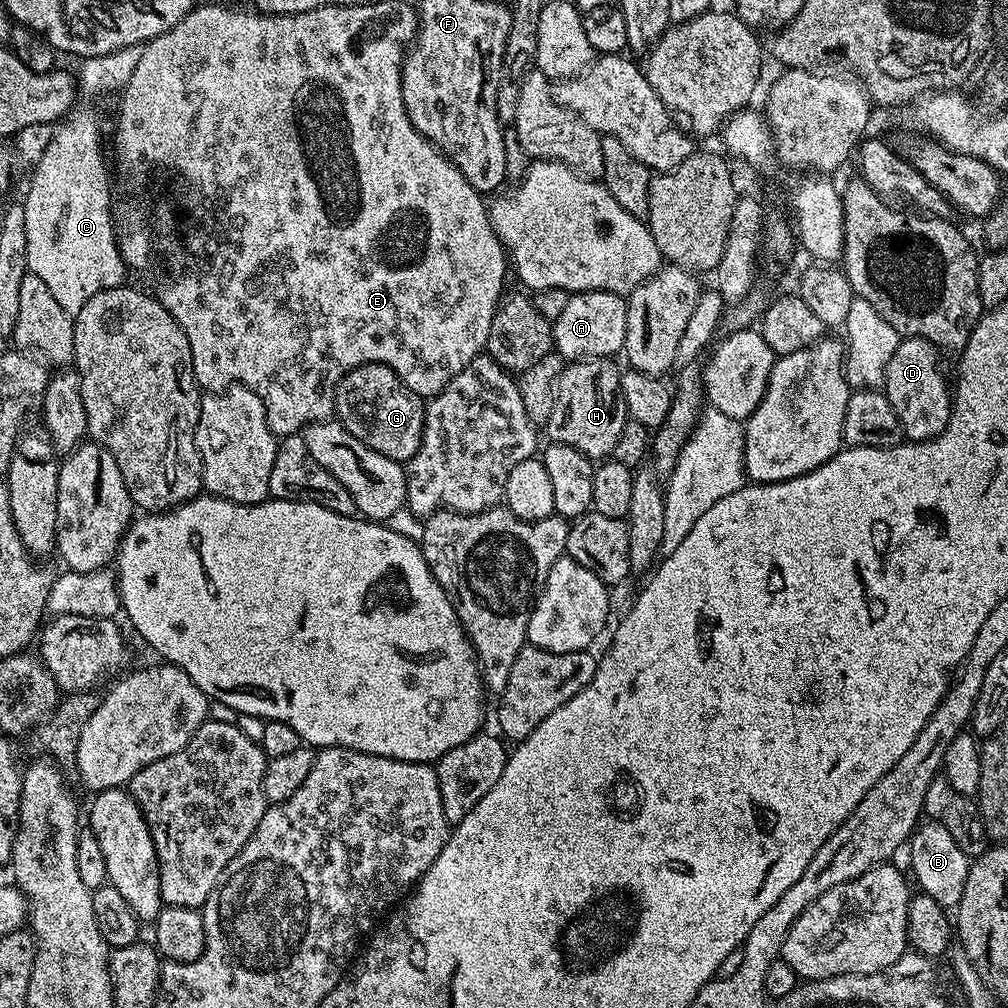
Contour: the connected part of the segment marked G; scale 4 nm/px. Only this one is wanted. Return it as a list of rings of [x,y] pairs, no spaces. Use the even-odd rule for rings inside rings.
[[[363,364],[347,372],[336,387],[335,419],[354,438],[366,446],[386,454],[386,458],[407,462],[418,454],[424,434],[425,401],[400,384],[398,374],[385,364]],[[393,384],[396,388],[391,388]]]

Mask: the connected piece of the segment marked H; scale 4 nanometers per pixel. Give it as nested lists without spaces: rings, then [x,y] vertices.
[[[612,358],[574,360],[564,367],[556,379],[554,410],[546,425],[551,443],[574,446],[574,450],[582,450],[593,462],[611,457],[614,442],[618,442],[622,426],[630,419],[622,398],[622,368],[616,362]]]

